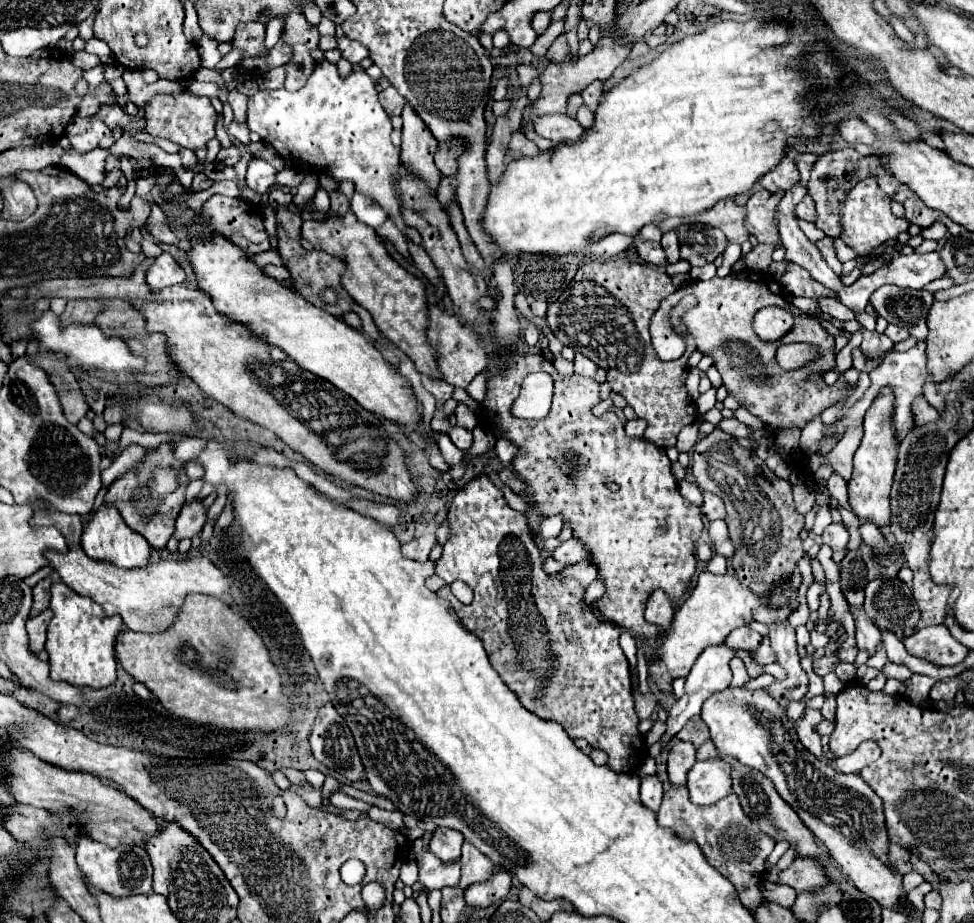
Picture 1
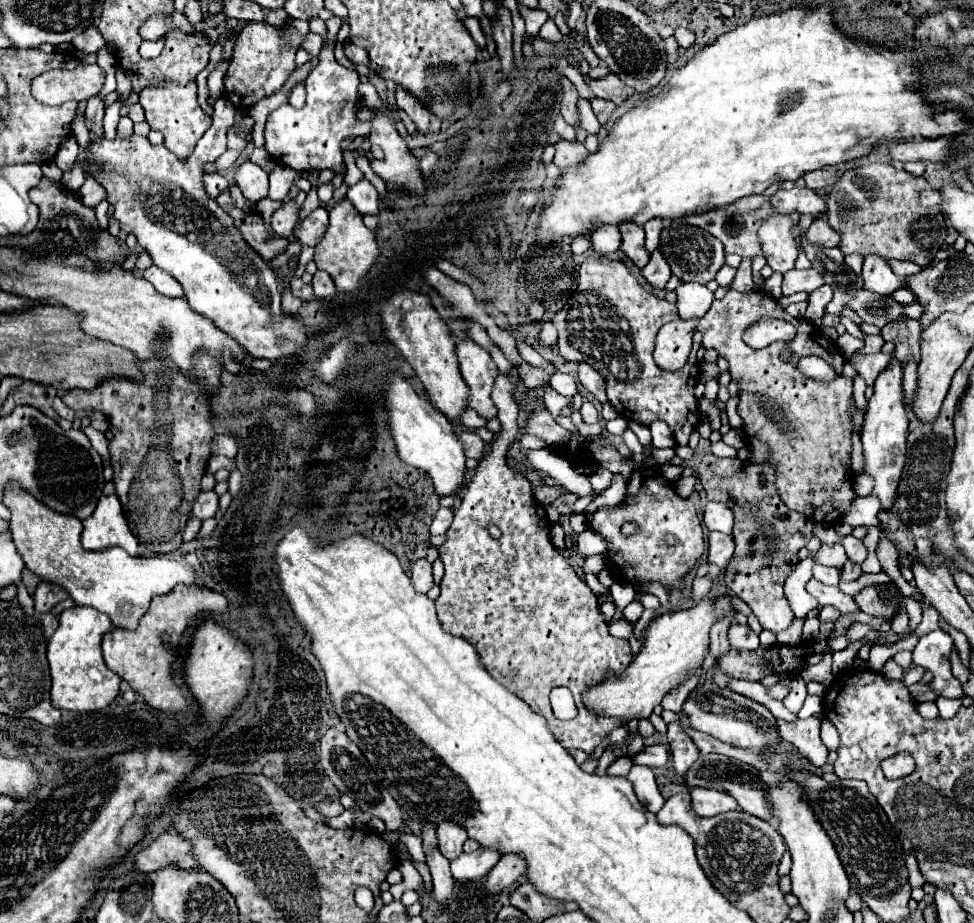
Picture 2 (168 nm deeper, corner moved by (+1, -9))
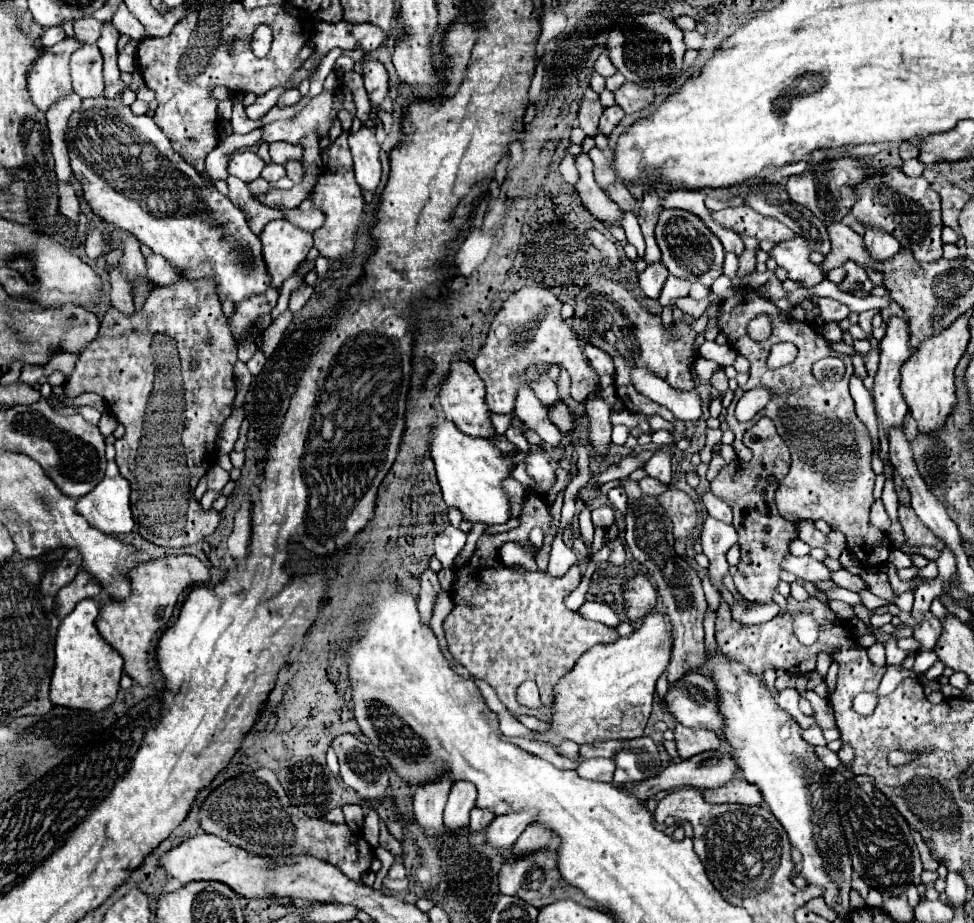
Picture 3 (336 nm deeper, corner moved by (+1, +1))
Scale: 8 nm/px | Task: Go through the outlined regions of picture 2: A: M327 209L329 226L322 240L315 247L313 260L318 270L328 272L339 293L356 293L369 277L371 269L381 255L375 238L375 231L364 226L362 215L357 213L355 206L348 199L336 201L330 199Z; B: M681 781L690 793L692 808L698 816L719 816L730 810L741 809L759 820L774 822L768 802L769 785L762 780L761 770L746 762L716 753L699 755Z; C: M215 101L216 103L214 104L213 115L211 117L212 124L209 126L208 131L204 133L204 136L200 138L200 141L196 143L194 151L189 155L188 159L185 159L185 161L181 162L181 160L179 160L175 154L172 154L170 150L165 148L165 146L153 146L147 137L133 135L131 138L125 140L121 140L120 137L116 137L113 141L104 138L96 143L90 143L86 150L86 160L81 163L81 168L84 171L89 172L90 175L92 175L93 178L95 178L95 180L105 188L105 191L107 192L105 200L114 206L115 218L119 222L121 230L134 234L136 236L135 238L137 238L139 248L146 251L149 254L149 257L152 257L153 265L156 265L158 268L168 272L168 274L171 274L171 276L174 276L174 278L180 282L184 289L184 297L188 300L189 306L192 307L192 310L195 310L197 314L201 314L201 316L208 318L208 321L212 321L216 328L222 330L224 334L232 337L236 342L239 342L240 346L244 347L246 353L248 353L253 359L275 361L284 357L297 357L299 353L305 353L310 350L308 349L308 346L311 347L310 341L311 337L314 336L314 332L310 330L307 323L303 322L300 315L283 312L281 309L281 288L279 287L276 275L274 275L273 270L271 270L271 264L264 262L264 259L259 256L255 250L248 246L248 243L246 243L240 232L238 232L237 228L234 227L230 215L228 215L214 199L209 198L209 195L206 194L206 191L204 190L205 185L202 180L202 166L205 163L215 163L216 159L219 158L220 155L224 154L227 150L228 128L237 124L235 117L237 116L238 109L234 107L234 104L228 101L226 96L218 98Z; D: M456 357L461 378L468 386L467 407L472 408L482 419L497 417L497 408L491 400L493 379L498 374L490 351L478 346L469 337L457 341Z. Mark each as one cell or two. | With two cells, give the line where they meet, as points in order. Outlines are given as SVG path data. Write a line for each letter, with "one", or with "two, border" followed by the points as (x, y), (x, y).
A: one
B: two, border (687, 788), (689, 786), (700, 786), (725, 791), (739, 808)
C: one
D: one

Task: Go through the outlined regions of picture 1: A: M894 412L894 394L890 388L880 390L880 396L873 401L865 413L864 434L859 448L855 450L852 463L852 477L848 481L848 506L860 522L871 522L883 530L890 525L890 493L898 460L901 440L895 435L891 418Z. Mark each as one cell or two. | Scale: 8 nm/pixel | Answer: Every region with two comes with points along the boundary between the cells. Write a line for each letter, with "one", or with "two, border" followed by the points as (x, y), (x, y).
A: one

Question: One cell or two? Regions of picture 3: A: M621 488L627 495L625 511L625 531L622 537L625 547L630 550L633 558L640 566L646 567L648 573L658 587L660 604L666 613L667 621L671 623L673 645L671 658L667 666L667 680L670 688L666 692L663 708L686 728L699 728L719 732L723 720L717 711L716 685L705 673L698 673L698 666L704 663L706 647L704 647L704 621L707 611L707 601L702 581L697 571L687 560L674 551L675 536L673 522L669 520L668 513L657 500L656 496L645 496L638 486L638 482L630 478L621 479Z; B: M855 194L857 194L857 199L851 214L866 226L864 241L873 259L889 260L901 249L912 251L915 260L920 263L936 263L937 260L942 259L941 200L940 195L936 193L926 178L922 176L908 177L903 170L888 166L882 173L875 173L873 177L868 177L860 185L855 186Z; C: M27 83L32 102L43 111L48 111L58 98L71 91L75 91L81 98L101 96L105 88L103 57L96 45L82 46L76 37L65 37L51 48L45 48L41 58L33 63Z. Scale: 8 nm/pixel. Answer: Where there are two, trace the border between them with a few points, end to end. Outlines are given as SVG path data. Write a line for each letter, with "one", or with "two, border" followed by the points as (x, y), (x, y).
A: two, border (696, 671), (686, 671), (670, 684)
B: two, border (866, 226), (868, 224), (878, 225), (890, 233), (897, 240), (901, 248)
C: two, border (81, 47), (70, 56), (68, 63), (73, 90)

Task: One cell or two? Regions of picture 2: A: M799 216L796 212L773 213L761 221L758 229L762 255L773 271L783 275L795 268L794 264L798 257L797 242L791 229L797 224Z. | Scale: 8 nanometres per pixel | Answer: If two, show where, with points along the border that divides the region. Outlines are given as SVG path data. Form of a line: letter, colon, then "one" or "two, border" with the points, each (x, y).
A: one

